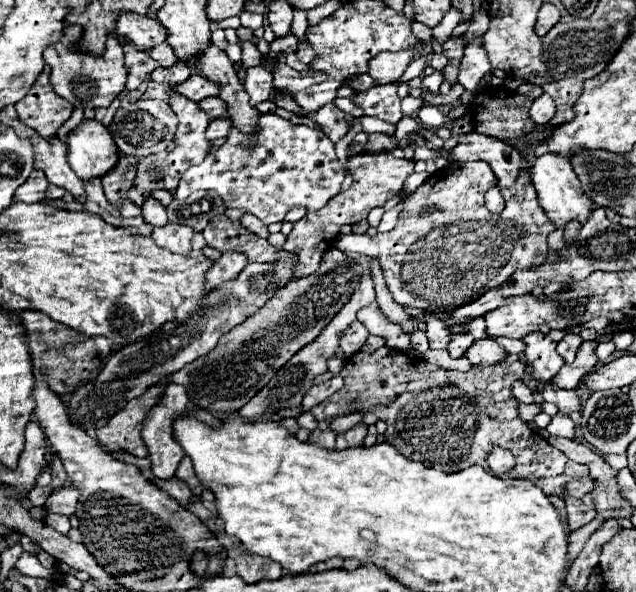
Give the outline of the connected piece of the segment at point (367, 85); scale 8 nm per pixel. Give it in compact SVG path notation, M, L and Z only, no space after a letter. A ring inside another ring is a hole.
M359 75L359 77L351 77L349 81L345 81L349 87L353 87L355 91L367 91L367 89L371 89L375 83L373 83L373 79L369 77L369 75Z

